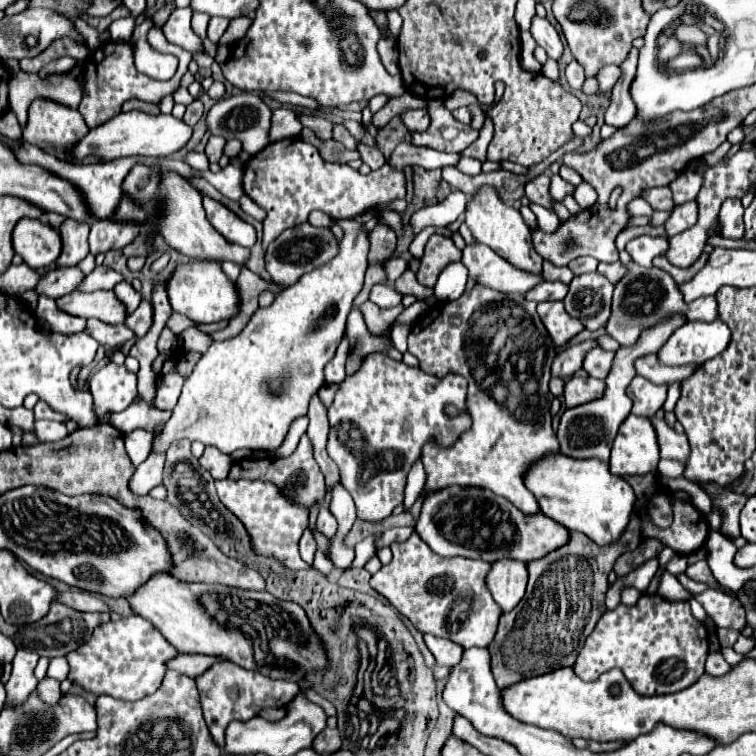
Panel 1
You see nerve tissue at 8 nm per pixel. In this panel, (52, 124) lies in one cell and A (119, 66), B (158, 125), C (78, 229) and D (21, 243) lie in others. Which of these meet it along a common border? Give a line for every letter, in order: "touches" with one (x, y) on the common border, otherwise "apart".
A: touches (83, 118)
B: touches (87, 155)
C: apart
D: apart

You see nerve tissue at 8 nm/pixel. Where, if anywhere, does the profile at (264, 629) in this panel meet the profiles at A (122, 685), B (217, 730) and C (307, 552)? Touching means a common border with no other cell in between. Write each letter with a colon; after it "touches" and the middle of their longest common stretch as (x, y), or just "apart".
A: touches (159, 630)
B: touches (260, 672)
C: apart

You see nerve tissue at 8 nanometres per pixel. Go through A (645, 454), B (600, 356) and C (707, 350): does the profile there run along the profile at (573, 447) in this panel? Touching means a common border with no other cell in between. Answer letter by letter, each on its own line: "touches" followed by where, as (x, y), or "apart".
A: touches (616, 436)
B: touches (609, 367)
C: touches (670, 335)

